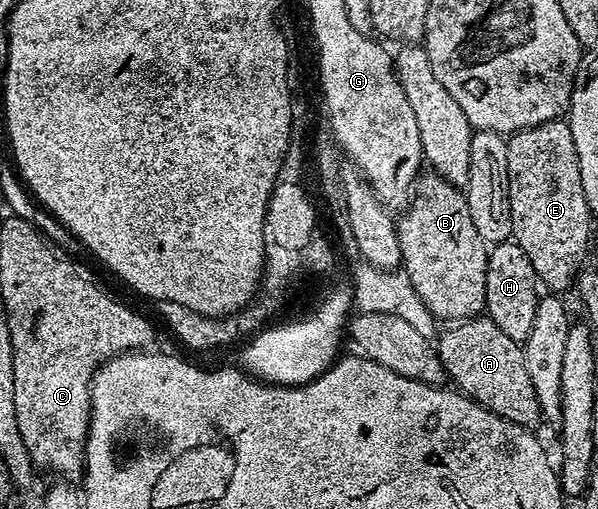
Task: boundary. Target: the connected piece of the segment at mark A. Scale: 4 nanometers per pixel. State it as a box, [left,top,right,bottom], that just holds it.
[434,313,542,429]

